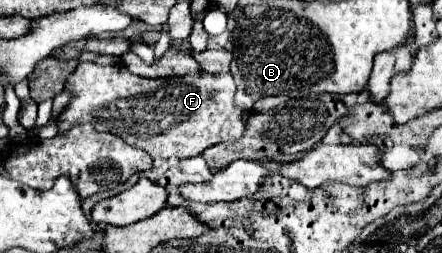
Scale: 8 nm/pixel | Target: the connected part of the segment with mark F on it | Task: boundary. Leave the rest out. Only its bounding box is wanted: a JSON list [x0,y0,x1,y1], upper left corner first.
[55,61,247,159]

